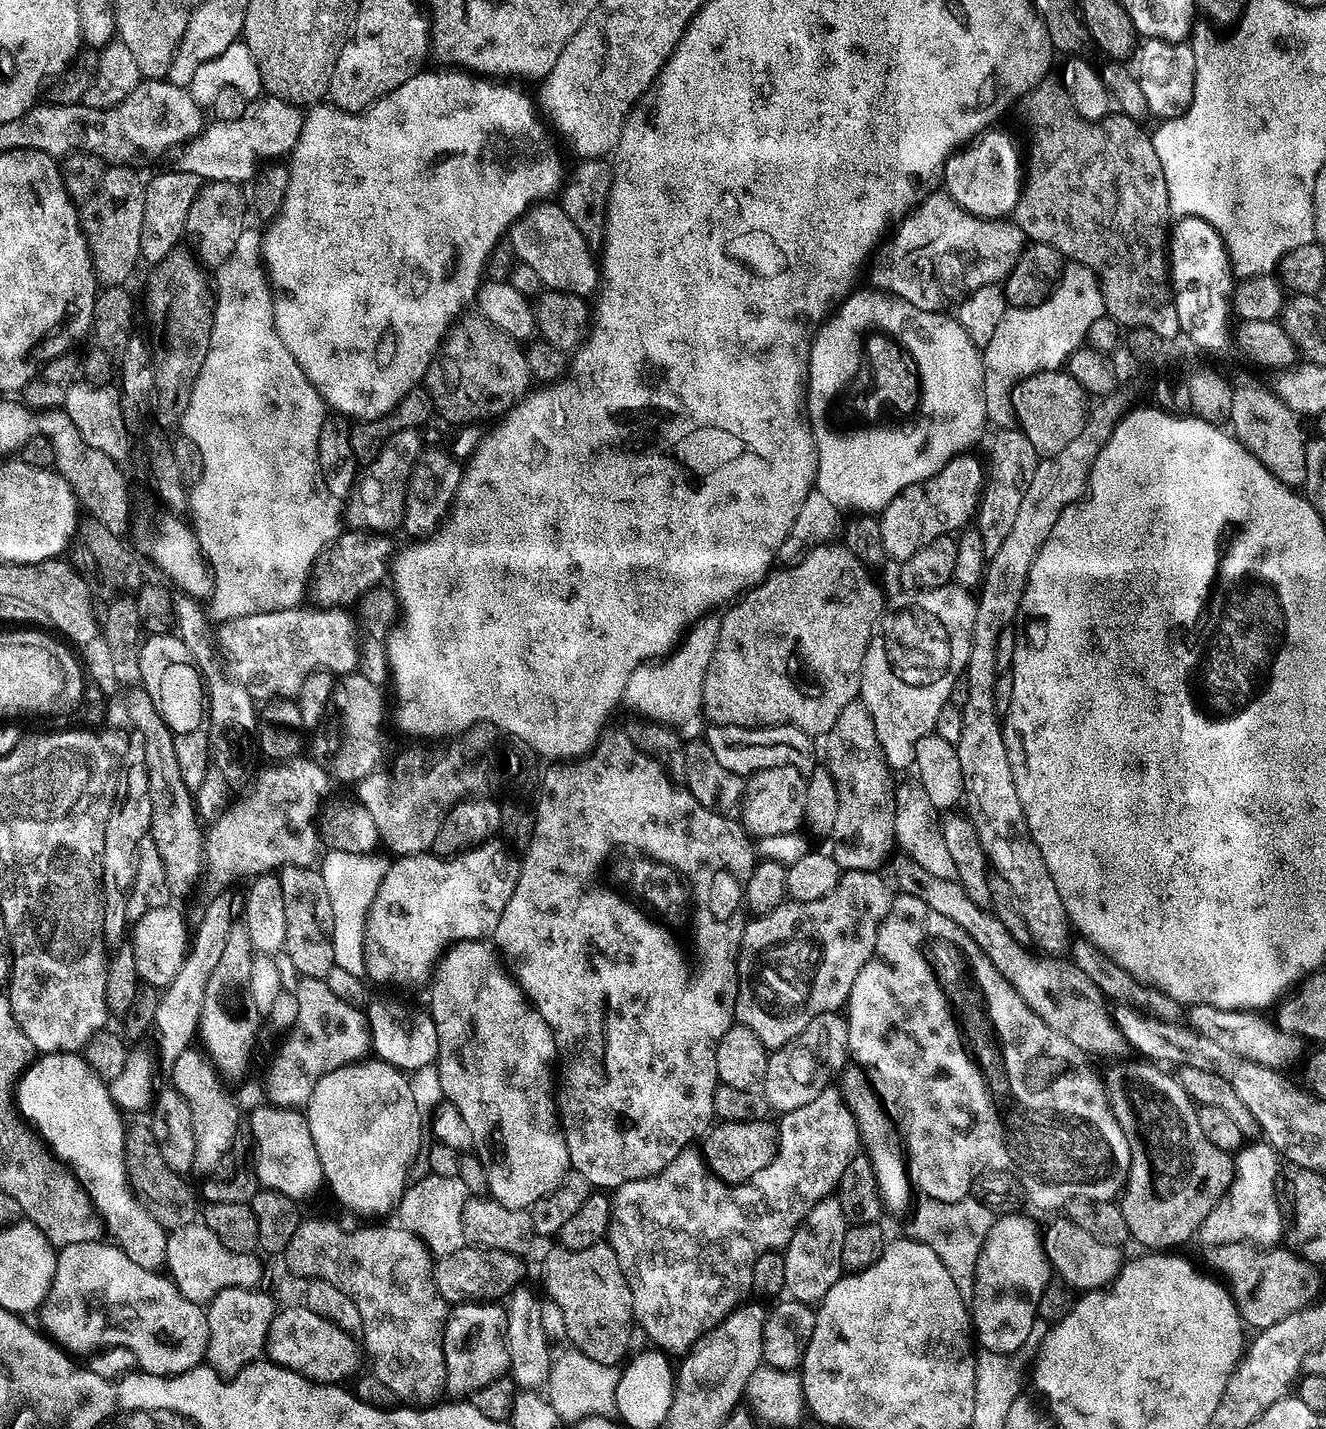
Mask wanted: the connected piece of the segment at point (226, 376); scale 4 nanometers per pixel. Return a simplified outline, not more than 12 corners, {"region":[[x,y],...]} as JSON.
{"region":[[261,233],[215,269],[182,434],[211,619],[303,605],[346,508]]}

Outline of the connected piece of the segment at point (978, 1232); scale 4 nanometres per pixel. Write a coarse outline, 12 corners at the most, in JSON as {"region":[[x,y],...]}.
{"region":[[921,1195],[903,1235],[930,1246],[971,1301],[994,1213]]}

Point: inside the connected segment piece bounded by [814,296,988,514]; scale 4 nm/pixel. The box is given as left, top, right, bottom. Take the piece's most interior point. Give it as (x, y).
(867, 474)

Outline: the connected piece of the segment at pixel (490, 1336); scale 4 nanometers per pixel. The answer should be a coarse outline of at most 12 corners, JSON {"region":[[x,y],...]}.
{"region":[[460,1302],[444,1322],[453,1397],[508,1372],[505,1305]]}

